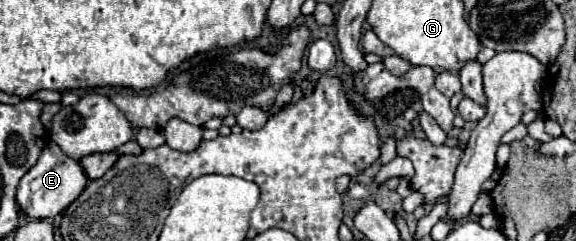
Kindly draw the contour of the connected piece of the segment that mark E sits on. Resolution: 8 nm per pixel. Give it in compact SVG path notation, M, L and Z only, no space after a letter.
M50 141L42 149L36 165L20 179L20 185L18 185L18 191L16 191L16 201L28 217L48 219L48 217L62 213L72 201L76 201L86 185L88 185L88 177L82 169L80 161L64 155L62 149L56 143Z

